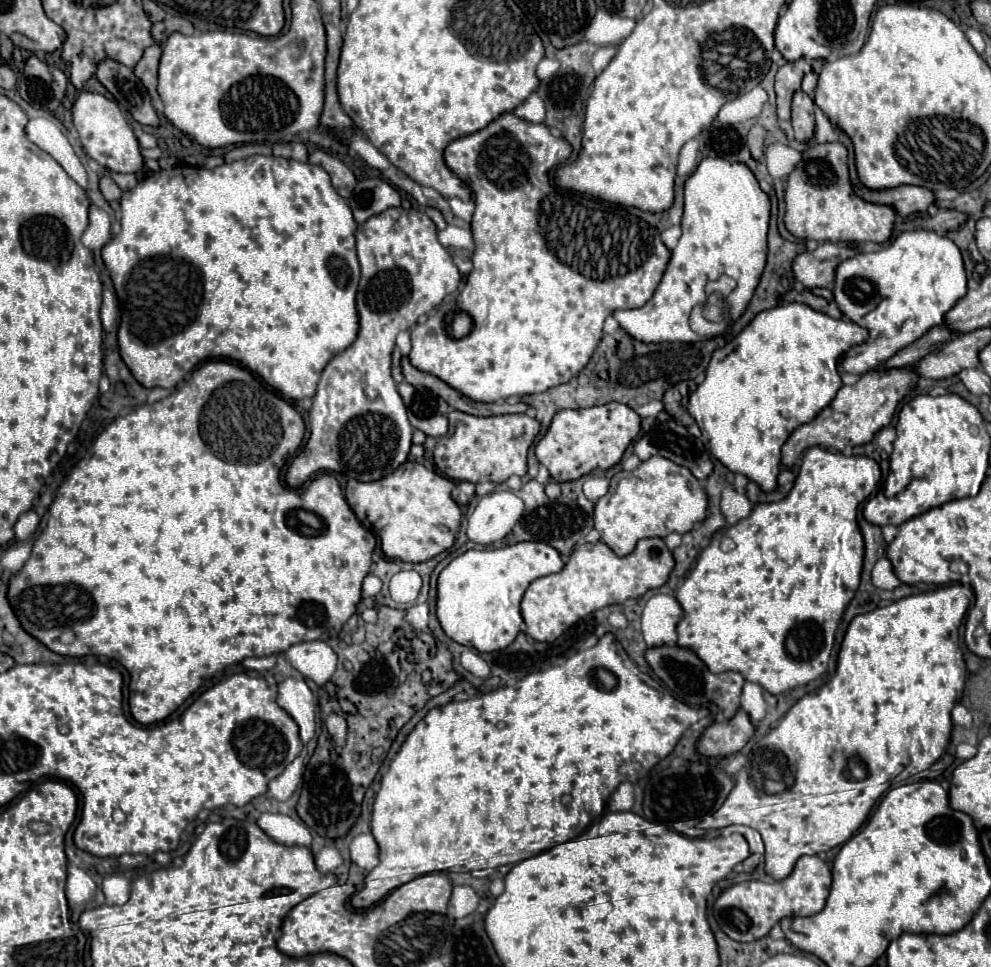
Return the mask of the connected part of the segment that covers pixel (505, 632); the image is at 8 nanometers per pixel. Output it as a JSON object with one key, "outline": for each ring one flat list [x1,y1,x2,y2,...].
{"outline":[[515,543,501,549,471,549,455,557,439,575,437,619,447,637,481,653,507,649,521,625,521,599,531,581,565,567,557,549,547,543]]}

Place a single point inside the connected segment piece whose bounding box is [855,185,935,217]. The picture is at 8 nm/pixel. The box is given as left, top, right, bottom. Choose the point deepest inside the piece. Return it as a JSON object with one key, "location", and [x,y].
{"location":[907,199]}

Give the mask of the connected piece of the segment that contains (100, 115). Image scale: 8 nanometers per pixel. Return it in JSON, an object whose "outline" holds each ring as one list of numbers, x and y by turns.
{"outline":[[81,91,73,103,73,125,79,133,81,145,91,159,95,159,101,167,119,171,119,173,137,173,143,167,143,157,139,143,133,135,133,129,125,118,115,100,107,99,101,93]]}

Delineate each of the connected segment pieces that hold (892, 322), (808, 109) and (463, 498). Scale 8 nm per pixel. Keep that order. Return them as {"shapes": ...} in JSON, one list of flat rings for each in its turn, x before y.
{"shapes":[[[905,231,901,233,891,247,877,251,877,253,859,253,857,257,851,257,849,261,843,261,837,267,835,277,835,303,839,309,857,325,865,327,869,331,869,339,861,345,855,345,849,349,839,369,853,375,863,375,869,369,879,367,887,359,891,359,897,351,905,349,919,337,923,337,931,327,937,327,943,323,947,311,951,311,961,297,967,293,967,273,963,265,963,257,959,247,949,239,935,231]],[[797,91,793,95,793,113,791,113,791,125,795,131,795,139,801,143,809,143,815,133,815,103,809,95,803,91]],[[459,481,457,487,453,489,453,499,455,499,459,505,467,505,473,497,475,497,475,483]]]}

